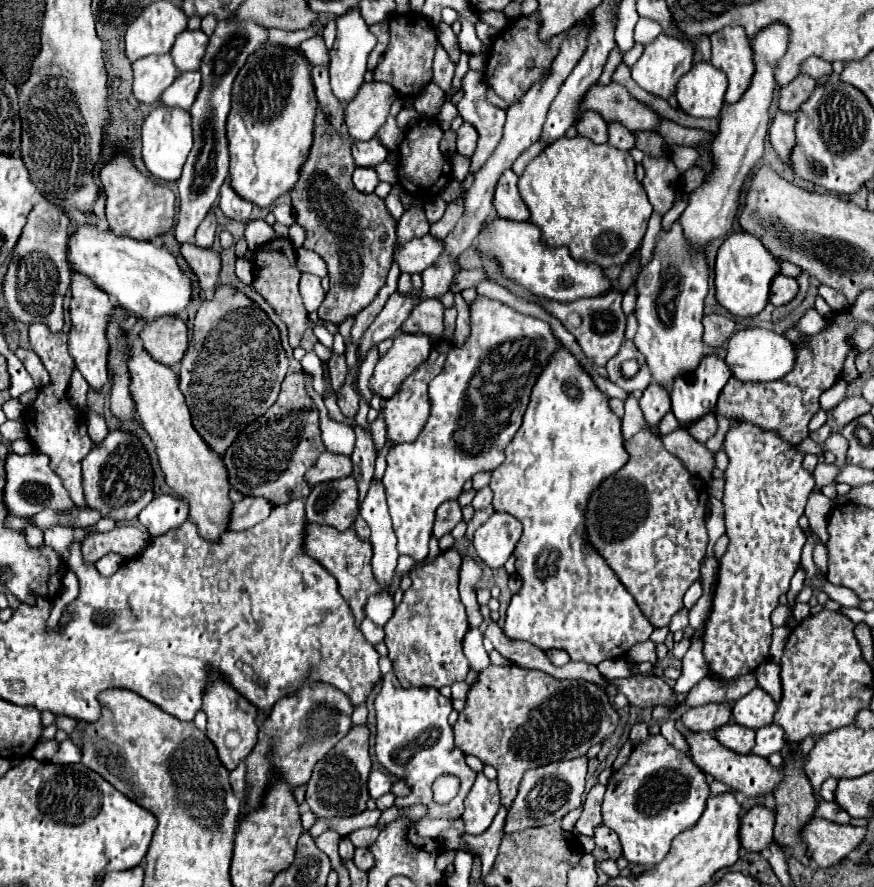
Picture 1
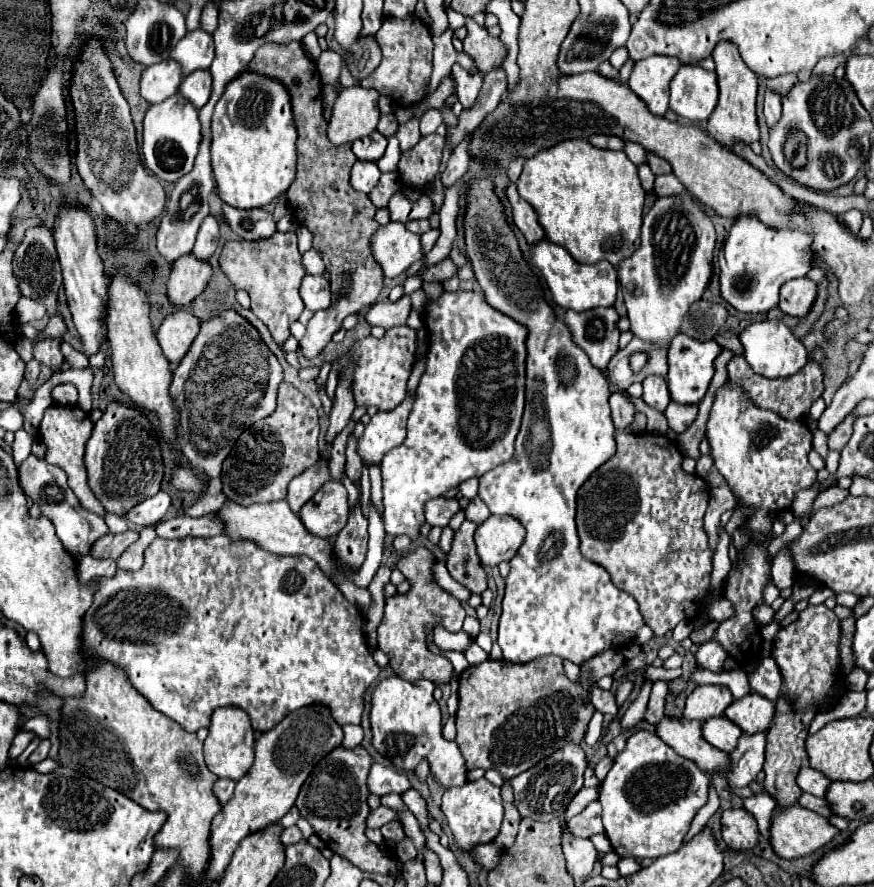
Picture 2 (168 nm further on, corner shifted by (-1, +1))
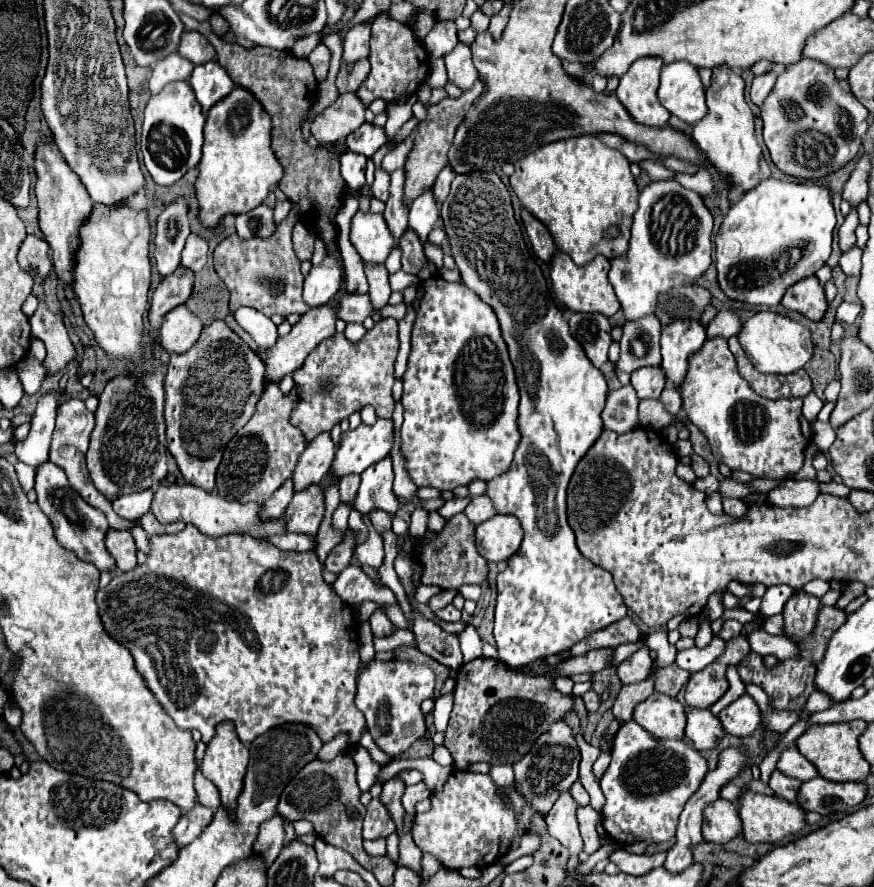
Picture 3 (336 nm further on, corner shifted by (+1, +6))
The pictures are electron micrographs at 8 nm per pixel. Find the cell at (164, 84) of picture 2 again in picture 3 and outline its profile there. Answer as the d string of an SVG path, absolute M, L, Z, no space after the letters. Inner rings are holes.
M177 52L169 54L153 68L153 74L149 78L151 94L161 92L163 86L167 86L169 82L188 82L191 70L193 70L193 64L189 60L185 60Z

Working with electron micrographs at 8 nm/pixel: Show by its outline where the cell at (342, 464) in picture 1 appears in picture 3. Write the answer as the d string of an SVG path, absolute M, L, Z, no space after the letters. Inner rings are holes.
M287 480L287 482L265 502L267 514L271 514L273 518L275 518L275 516L283 516L285 510L287 510L287 506L289 506L289 502L291 502L291 498L293 498L293 494L295 494L293 480Z

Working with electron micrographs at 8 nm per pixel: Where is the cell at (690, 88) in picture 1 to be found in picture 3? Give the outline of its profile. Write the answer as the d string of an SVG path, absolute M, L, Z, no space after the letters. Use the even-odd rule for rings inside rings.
M673 62L663 68L657 94L671 114L691 126L707 114L705 86L697 68L687 62Z

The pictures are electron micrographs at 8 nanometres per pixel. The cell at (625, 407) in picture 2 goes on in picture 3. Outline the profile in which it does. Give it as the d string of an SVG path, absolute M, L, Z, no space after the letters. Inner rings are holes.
M623 386L619 390L609 392L607 396L607 404L603 410L603 422L605 428L617 432L617 434L625 434L633 428L637 428L639 418L637 418L637 404L639 398L633 390L633 386Z

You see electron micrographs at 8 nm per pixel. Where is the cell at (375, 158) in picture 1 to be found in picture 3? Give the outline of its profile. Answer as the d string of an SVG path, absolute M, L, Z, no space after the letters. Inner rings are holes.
M363 124L359 130L355 130L347 136L347 148L351 152L359 152L367 158L371 158L385 142L387 142L385 130L379 126L373 126L373 124Z

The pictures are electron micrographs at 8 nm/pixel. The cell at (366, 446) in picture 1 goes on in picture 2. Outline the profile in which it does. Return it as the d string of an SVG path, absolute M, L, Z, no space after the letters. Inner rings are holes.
M357 505L355 511L349 515L347 525L341 529L341 533L335 537L333 547L337 547L337 555L349 571L355 571L361 567L367 555L367 521L361 515L361 507Z

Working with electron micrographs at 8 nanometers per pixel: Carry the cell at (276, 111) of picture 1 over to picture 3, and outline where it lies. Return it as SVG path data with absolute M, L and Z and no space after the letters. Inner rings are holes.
M235 86L231 94L227 94L227 98L219 100L219 104L215 104L207 112L203 156L199 162L199 176L195 182L195 194L201 208L199 216L205 226L217 226L225 214L241 214L253 210L279 184L285 172L271 148L271 132L273 132L271 116L263 108L263 104L253 96L253 92L243 86Z

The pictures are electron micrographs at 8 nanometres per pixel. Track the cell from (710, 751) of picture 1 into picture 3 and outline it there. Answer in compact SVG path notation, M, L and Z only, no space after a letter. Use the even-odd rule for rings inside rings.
M655 692L651 698L637 704L633 720L643 724L643 728L659 740L685 740L685 706L665 694Z

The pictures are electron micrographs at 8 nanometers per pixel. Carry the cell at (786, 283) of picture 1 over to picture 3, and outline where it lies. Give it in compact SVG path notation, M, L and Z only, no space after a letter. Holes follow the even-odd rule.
M809 276L809 278L803 278L797 284L793 284L785 292L781 304L787 310L799 312L799 314L803 314L803 316L807 316L811 320L821 320L821 316L827 310L825 290L819 284L817 276Z

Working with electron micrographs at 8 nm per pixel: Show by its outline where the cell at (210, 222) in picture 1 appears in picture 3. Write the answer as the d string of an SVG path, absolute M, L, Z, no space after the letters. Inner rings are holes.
M191 234L187 238L187 244L185 244L185 250L183 250L183 258L181 258L181 264L193 272L199 272L205 262L207 262L207 252L209 252L209 242L203 238L203 236L197 236L197 234Z

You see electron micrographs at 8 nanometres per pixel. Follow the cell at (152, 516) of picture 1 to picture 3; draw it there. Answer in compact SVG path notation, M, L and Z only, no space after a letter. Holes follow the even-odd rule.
M151 488L139 492L139 494L127 494L113 502L113 510L125 520L141 518L143 514L147 514L151 510L153 496L155 496L155 490L151 490Z

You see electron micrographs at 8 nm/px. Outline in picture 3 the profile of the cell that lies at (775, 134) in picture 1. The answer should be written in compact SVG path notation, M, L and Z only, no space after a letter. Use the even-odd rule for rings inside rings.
M777 72L757 76L757 78L753 80L753 86L751 86L751 102L757 104L757 106L763 106L763 100L765 100L765 98L769 96L769 92L773 90L775 80L777 80Z

